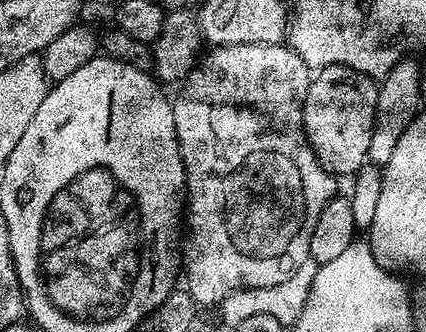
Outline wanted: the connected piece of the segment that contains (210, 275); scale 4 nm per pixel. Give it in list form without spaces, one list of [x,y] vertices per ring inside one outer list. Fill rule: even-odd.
[[[266,44],[213,47],[211,51],[188,73],[179,85],[176,100],[174,96],[171,101],[186,189],[182,272],[188,275],[186,291],[200,306],[215,305],[238,291],[286,282],[308,259],[308,232],[314,234],[314,222],[337,195],[338,184],[337,177],[320,165],[304,137],[304,99],[310,69],[296,52],[287,46]],[[244,212],[248,212],[248,248],[264,244],[268,252],[248,252],[248,256],[236,252],[236,248],[244,248]]]

